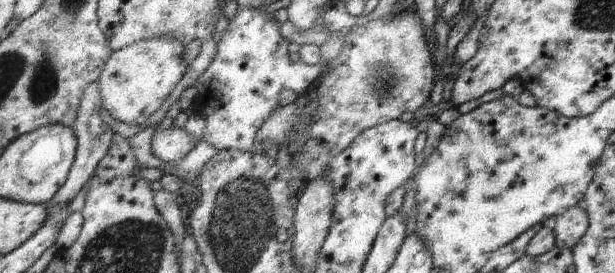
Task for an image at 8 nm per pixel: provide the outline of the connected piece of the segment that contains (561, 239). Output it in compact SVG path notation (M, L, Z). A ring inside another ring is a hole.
M570 207L553 217L548 228L554 236L556 247L571 249L586 232L587 224L586 212L578 207Z

